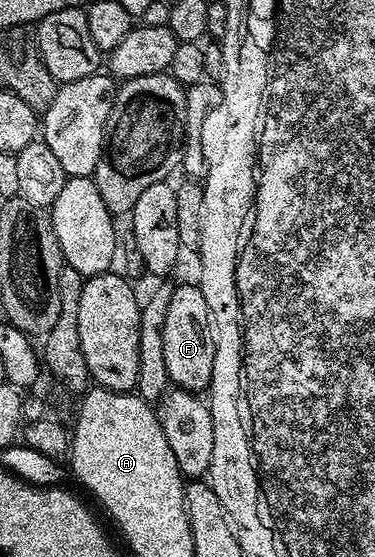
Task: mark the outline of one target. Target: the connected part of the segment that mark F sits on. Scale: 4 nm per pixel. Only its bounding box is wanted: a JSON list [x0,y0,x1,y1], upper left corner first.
[163,284,215,394]

